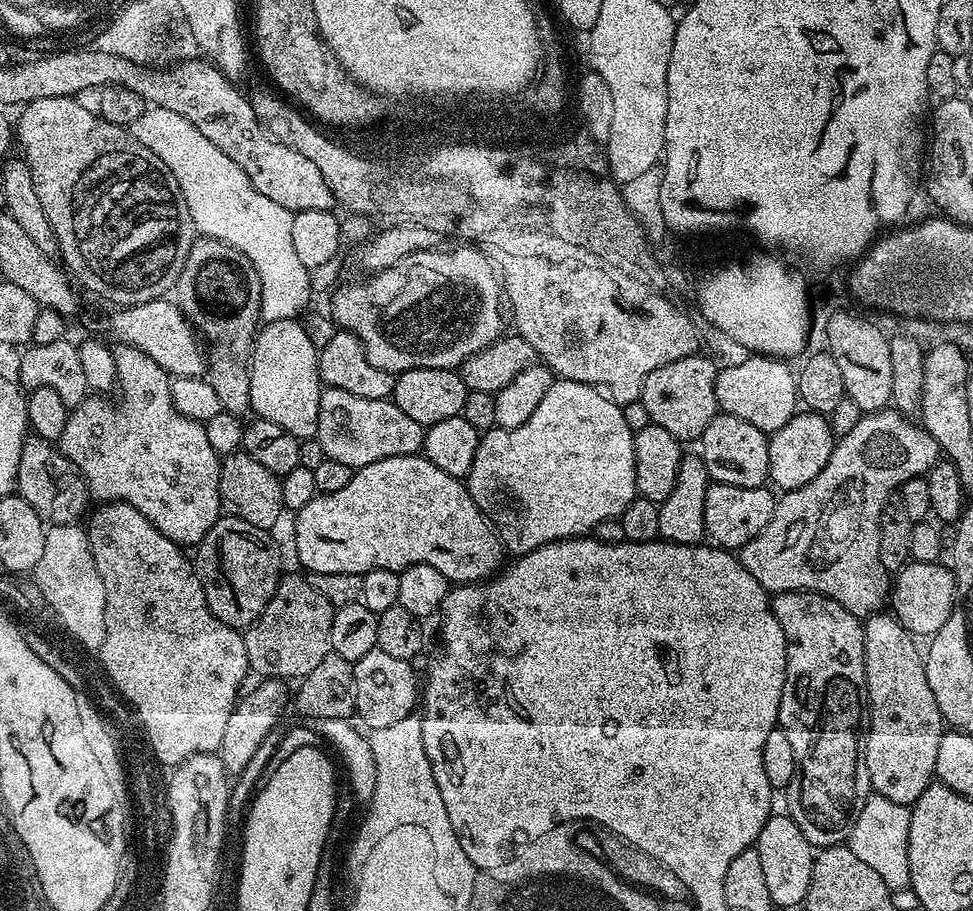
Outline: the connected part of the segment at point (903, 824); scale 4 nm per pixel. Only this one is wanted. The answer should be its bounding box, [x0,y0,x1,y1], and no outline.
[848,793,911,891]

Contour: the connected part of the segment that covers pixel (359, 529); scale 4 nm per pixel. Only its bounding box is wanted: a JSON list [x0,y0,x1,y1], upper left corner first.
[295,454,502,584]

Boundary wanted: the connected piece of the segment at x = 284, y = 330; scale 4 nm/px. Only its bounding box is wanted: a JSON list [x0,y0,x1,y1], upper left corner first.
[250,319,322,441]

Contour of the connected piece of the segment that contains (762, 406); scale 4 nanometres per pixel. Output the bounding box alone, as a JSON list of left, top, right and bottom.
[714,354,800,434]

